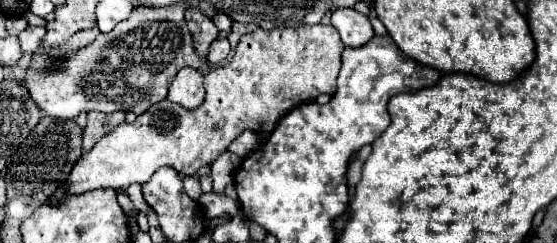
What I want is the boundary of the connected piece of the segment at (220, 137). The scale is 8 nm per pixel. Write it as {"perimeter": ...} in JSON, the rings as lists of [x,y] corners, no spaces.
{"perimeter":[[[303,25],[297,29],[275,29],[275,31],[265,31],[265,29],[255,29],[247,35],[241,37],[233,61],[213,69],[211,73],[205,75],[205,103],[195,109],[187,111],[185,107],[179,107],[177,103],[171,103],[165,99],[163,103],[157,103],[155,107],[149,107],[143,115],[137,117],[135,123],[121,123],[115,127],[111,133],[107,133],[91,151],[83,153],[79,161],[75,163],[71,175],[67,177],[67,185],[59,189],[51,201],[53,207],[59,207],[59,203],[65,199],[65,195],[81,195],[93,189],[115,189],[123,191],[133,183],[147,183],[153,173],[169,165],[177,169],[181,175],[195,175],[199,167],[211,165],[213,159],[217,159],[227,145],[239,137],[243,131],[255,131],[257,135],[261,133],[271,133],[279,119],[287,115],[291,109],[295,109],[301,103],[315,101],[317,95],[335,93],[335,79],[339,73],[339,59],[341,51],[345,49],[339,33],[331,25]]]}

